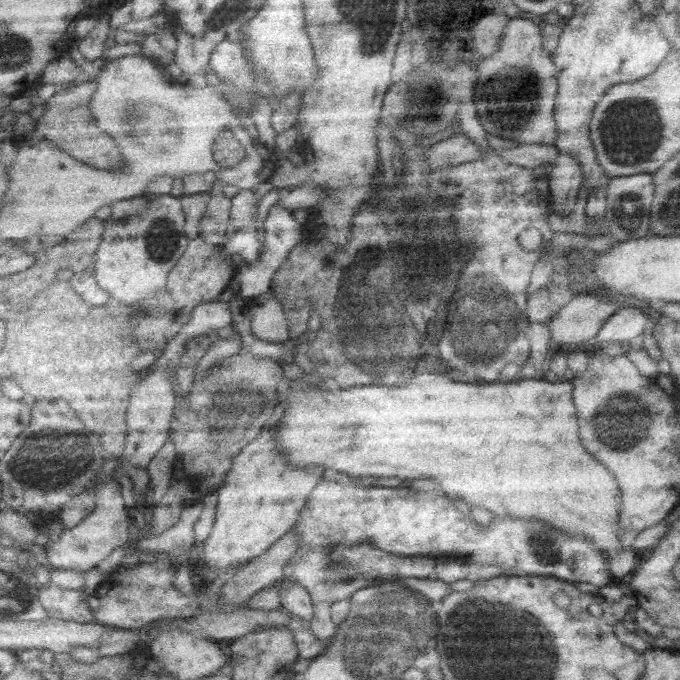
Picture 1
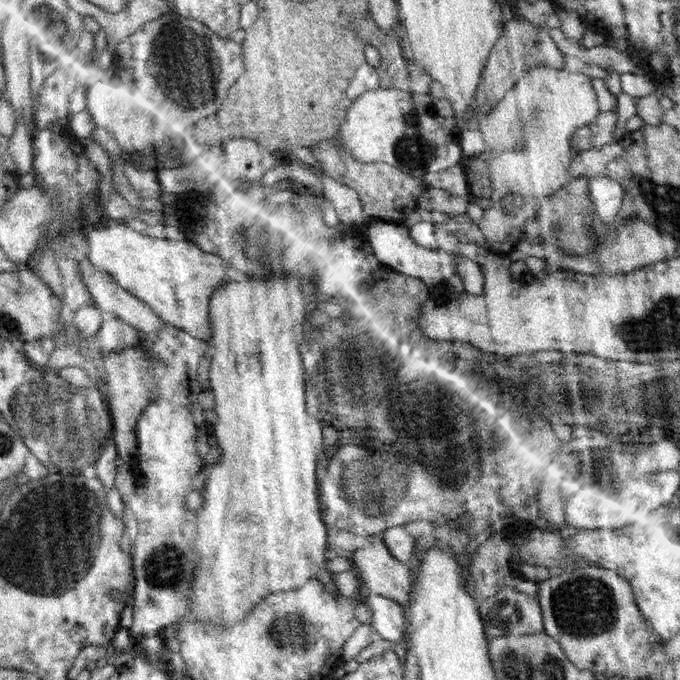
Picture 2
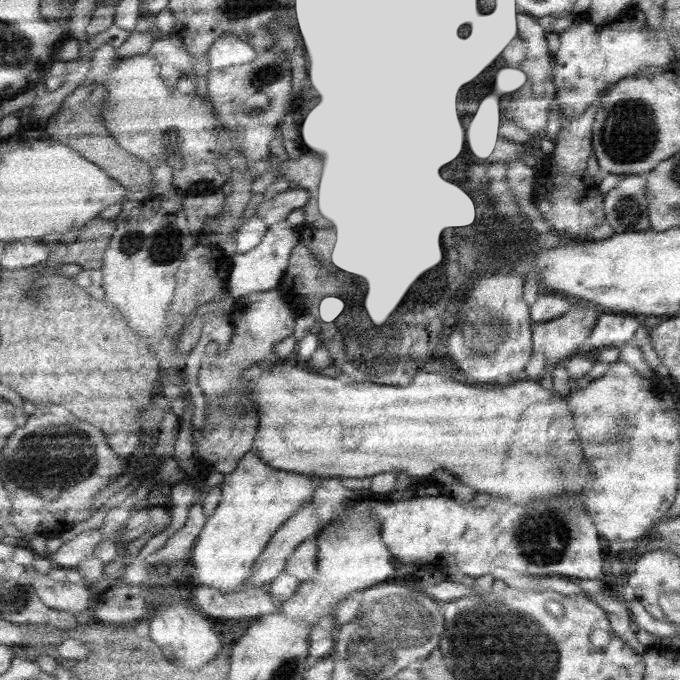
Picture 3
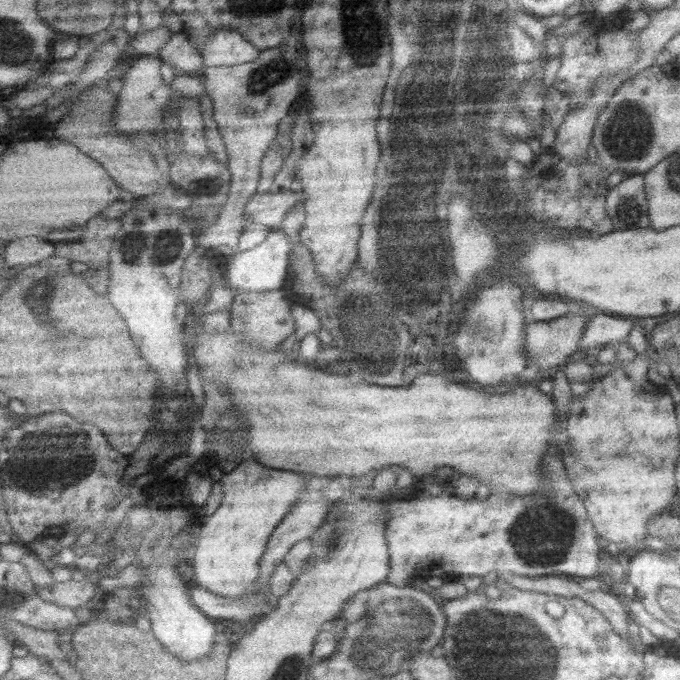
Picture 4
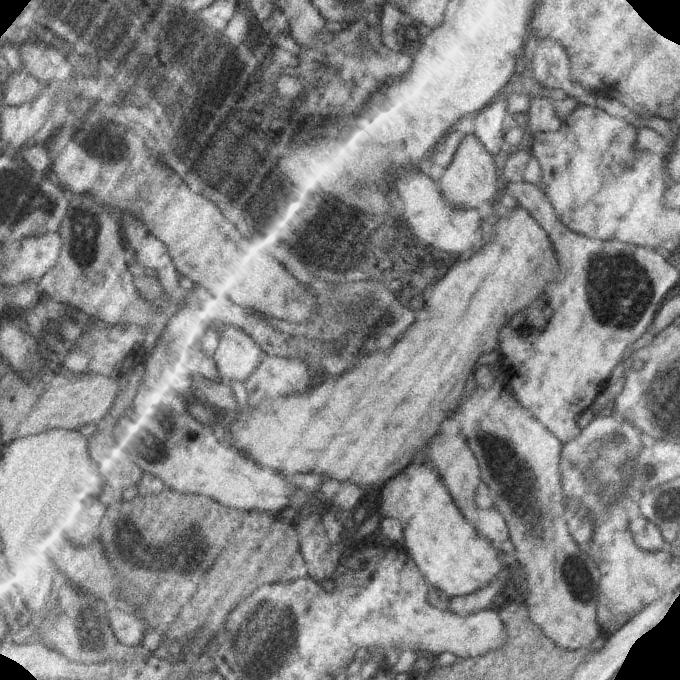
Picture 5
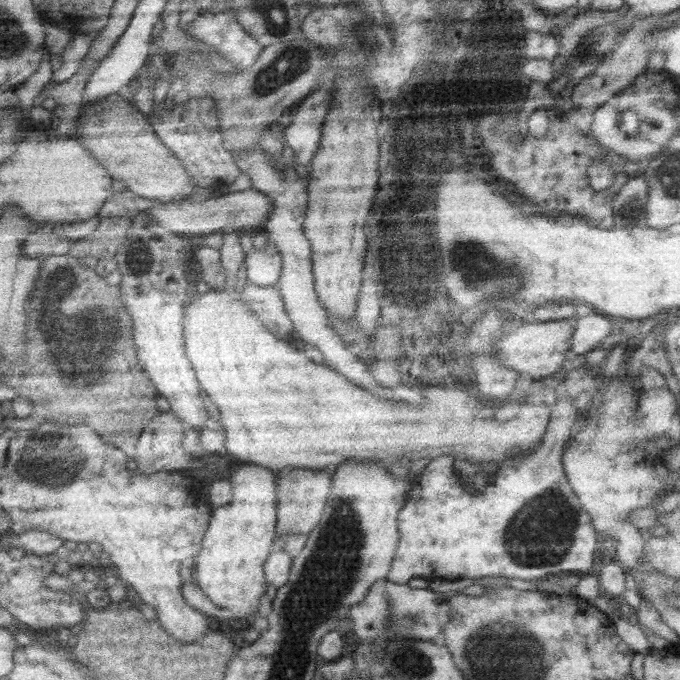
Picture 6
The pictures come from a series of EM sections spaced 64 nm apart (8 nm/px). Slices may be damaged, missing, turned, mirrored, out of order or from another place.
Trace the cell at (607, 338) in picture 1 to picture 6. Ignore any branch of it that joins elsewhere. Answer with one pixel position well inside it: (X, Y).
(588, 331)

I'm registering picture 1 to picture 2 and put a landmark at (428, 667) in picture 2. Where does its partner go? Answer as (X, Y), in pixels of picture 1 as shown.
(672, 293)

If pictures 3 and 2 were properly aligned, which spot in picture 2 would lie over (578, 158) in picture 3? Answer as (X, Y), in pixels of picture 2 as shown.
(551, 558)

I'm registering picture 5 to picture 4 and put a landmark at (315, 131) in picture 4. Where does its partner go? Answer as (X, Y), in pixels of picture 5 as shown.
(155, 238)

